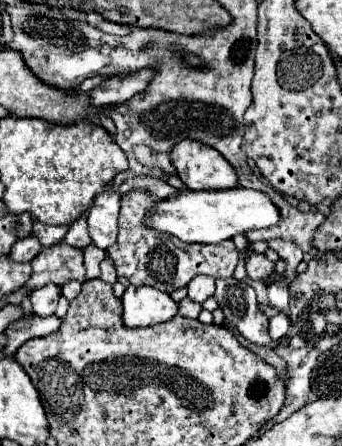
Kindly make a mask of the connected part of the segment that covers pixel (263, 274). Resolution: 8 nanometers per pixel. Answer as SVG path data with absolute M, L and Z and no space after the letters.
M248 252L248 258L246 258L246 272L248 272L248 278L252 280L270 280L274 276L274 262L270 262L264 254L254 254L254 252Z

